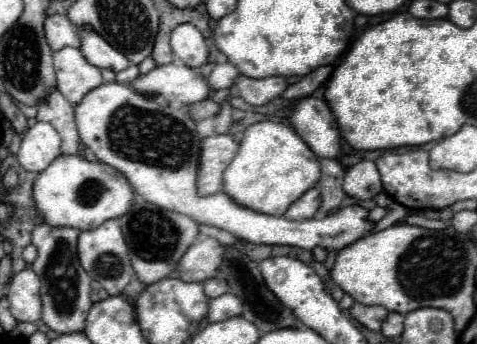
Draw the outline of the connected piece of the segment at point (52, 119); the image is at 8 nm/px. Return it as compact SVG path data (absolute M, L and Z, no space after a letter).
M54 88L44 102L38 104L38 116L36 120L50 122L60 138L62 138L62 152L64 154L76 154L80 148L76 124L74 124L74 106Z

